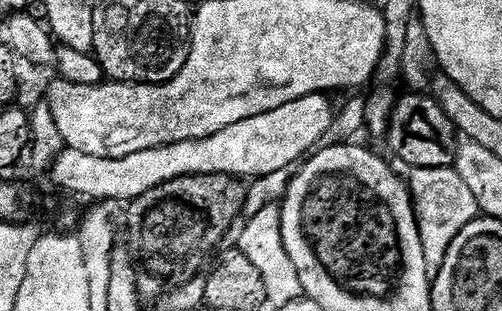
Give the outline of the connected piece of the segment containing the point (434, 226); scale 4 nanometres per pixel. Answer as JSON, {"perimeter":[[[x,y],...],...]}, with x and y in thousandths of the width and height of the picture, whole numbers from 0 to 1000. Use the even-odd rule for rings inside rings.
{"perimeter":[[[896,534],[823,543],[813,566],[813,595],[827,662],[829,711],[835,714],[835,752],[841,765],[851,868],[857,881],[865,881],[880,855],[896,778],[936,711],[954,698],[956,666],[950,637],[936,614],[936,598],[928,598],[914,550]],[[876,627],[884,630],[869,633]]]}

